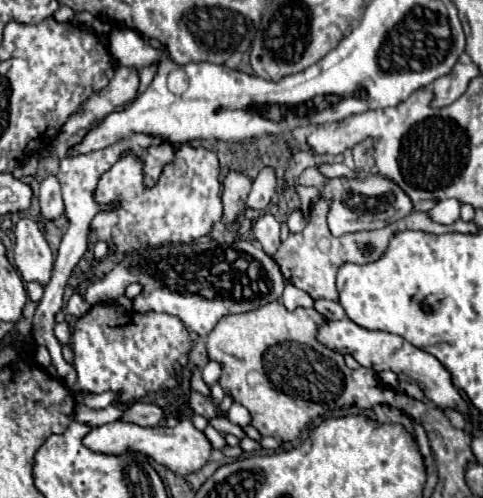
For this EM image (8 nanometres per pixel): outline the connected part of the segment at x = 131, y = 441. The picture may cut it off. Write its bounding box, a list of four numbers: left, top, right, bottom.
[85,417,213,475]

